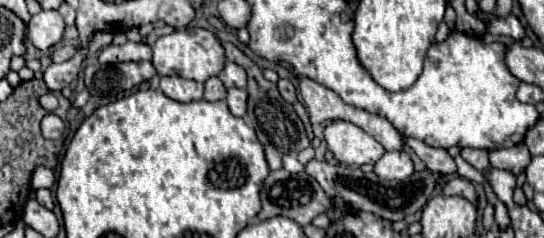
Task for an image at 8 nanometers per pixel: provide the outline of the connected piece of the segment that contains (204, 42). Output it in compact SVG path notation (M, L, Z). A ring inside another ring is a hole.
M186 27L172 31L170 35L160 37L152 45L152 51L154 51L152 63L158 75L178 75L184 79L206 81L224 69L224 47L220 45L218 37L212 31L202 27Z

